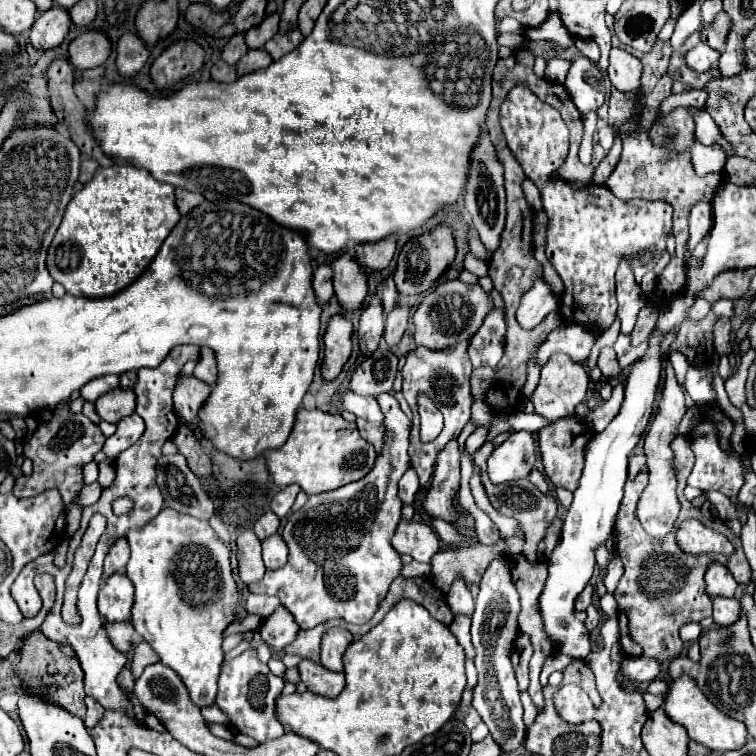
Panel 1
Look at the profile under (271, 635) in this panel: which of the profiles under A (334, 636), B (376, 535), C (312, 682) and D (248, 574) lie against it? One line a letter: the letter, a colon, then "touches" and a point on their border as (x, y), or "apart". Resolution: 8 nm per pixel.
A: apart
B: touches (291, 615)
C: apart
D: apart

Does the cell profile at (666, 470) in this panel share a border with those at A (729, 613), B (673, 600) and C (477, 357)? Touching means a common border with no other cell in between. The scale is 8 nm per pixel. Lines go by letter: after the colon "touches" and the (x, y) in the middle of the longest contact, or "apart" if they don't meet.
A: apart
B: touches (638, 516)
C: apart

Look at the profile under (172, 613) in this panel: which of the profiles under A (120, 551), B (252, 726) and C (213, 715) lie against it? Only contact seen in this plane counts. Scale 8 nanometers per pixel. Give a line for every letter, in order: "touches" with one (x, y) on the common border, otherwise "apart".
A: touches (129, 553)
B: touches (217, 681)
C: touches (208, 706)

